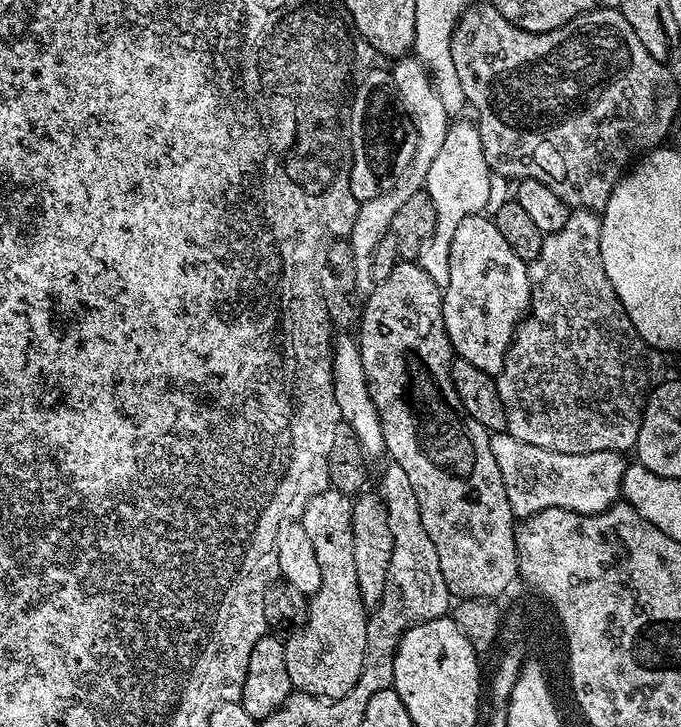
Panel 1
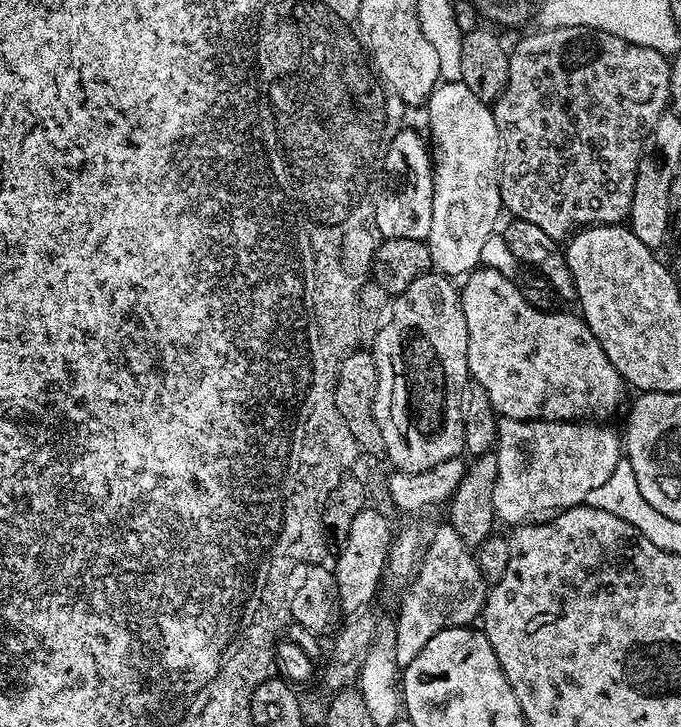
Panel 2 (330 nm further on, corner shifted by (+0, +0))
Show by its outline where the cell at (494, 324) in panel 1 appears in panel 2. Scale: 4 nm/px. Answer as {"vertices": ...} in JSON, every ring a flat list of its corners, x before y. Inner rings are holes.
{"vertices":[[477,267,468,273,463,281,462,287,459,289,460,301,462,302,462,310,466,314,466,334,468,335,468,375,478,386,482,386,487,397,492,403,492,409,497,417,506,420,566,420,569,422,608,422,612,415,620,408,620,403,624,400,624,388,626,389,626,381,620,377,618,370,614,365,608,368,610,358,606,358,606,354,602,350,602,346,598,342,598,338,594,338,594,334,588,328,588,323,579,315,571,316,563,310,544,311,536,309,530,304,520,293,521,285,515,279,504,277,498,270]]}

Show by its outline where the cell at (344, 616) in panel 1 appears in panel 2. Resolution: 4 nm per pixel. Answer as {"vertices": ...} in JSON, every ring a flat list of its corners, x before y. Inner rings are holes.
{"vertices":[[365,506,354,517,350,525,350,532,344,544,338,548,340,557,334,563,334,575,336,578,336,598,341,609,351,614,367,609,368,603,376,596,380,588,380,578,386,574,388,563,388,549,392,540,387,520,379,510,372,506]]}

